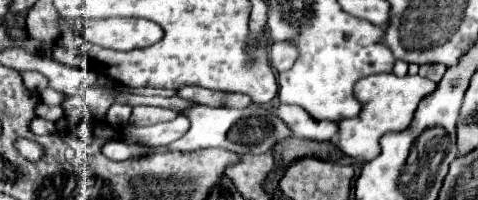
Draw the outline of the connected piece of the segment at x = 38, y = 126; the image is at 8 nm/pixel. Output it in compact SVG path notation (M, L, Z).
M36 117L30 123L30 131L34 131L34 135L48 135L48 133L54 133L56 131L56 123L54 121L48 121L48 119Z

